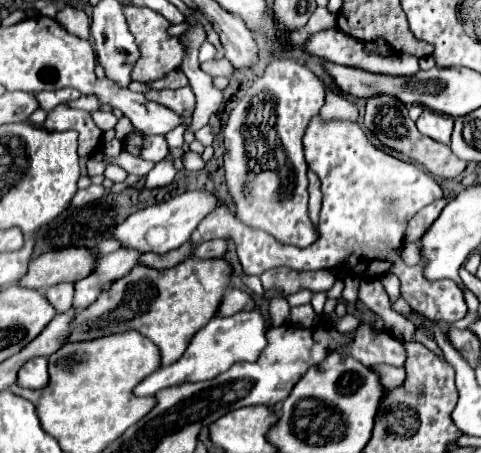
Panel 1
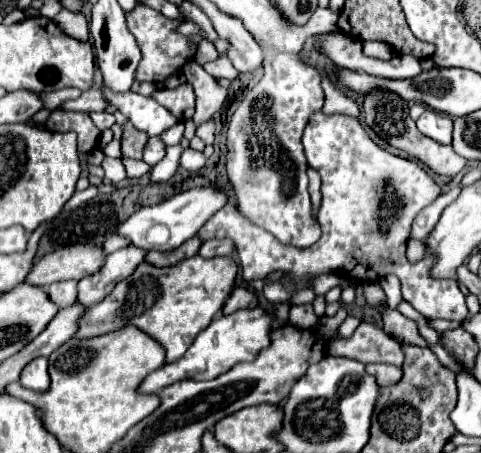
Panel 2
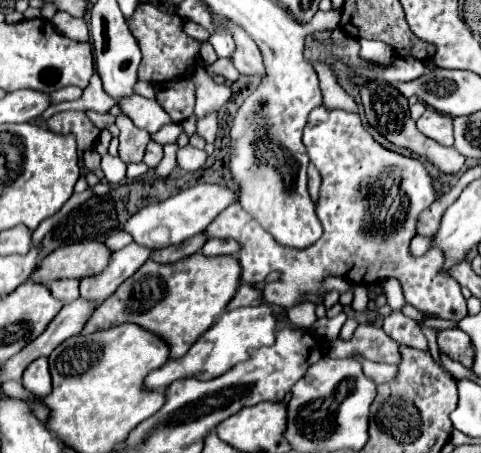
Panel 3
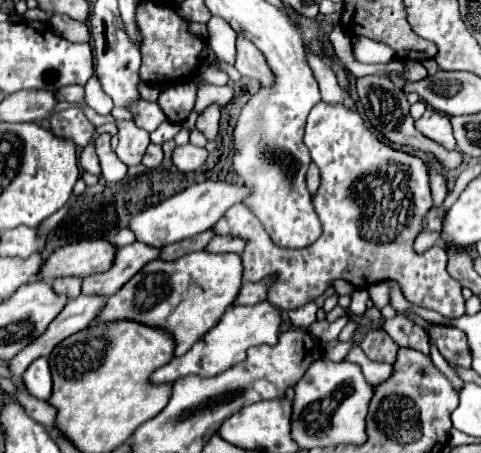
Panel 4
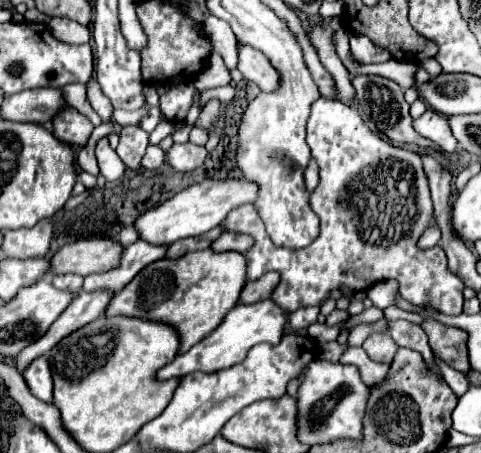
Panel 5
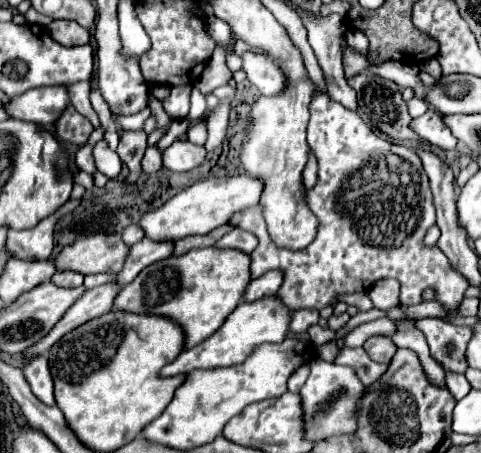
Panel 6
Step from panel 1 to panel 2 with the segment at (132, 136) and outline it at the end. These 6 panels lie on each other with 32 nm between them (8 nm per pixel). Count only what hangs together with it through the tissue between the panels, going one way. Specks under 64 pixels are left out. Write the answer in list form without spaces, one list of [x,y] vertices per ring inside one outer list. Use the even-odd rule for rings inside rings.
[[[119,110],[114,113],[114,116],[116,117],[116,124],[122,126],[122,138],[120,138],[122,156],[142,160],[142,152],[144,152],[144,146],[148,142],[148,134],[140,132],[138,128],[132,128],[132,124]]]

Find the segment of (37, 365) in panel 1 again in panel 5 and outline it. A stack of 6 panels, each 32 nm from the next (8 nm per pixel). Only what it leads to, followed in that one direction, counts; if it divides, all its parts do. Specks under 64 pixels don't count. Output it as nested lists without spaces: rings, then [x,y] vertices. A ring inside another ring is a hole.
[[[40,356],[36,358],[26,370],[24,370],[24,380],[28,382],[32,394],[46,404],[52,404],[52,376],[50,376],[50,366],[48,358]]]

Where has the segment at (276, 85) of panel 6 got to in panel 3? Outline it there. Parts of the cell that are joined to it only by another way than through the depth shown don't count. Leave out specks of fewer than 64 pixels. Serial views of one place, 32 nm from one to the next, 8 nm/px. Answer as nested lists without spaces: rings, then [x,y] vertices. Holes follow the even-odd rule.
[[[212,14],[212,18],[222,22],[222,26],[230,28],[234,34],[234,42],[236,42],[236,52],[232,56],[234,68],[244,76],[264,78],[264,58],[262,58],[262,52],[258,50],[258,46],[252,42],[252,38],[240,26],[234,26],[232,22],[228,22],[220,16],[214,16],[214,14]]]

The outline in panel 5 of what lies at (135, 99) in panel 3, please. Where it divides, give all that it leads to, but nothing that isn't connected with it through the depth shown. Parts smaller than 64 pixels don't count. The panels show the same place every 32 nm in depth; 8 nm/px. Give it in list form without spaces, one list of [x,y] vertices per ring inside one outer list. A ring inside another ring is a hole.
[[[150,108],[150,114],[142,120],[140,128],[144,128],[146,132],[152,132],[152,130],[158,126],[158,122],[160,122],[160,112],[158,112],[158,108]]]

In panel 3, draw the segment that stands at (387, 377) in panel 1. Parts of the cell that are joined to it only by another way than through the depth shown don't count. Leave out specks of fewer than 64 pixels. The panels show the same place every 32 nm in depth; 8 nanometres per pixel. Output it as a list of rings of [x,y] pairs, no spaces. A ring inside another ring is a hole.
[[[352,356],[352,360],[360,360],[360,364],[364,366],[364,374],[374,382],[374,384],[384,384],[388,380],[392,380],[396,376],[396,366],[390,364],[378,364],[378,362],[370,362],[364,360],[362,356]]]

